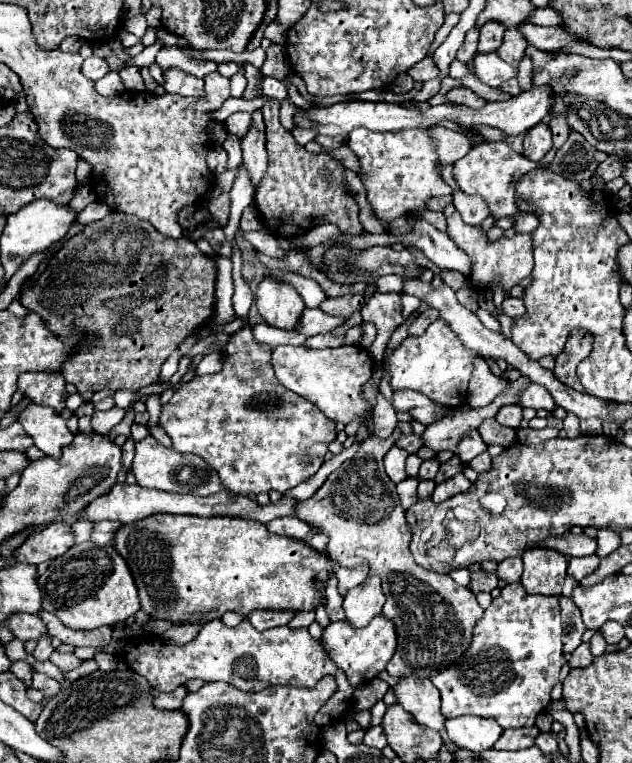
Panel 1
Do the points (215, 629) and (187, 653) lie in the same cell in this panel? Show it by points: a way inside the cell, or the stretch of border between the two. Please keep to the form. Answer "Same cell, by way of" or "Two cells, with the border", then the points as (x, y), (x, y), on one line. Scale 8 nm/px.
Same cell, by way of (199, 643)

